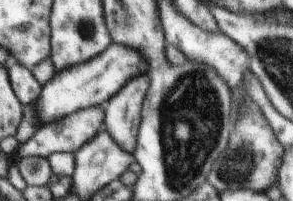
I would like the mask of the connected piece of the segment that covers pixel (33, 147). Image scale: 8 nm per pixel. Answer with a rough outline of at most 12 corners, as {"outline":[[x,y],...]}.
{"outline":[[90,107],[45,124],[17,148],[21,158],[74,154],[104,126]]}

